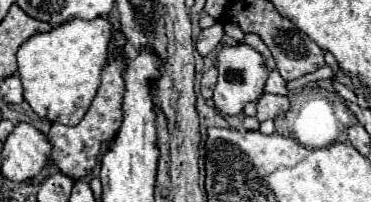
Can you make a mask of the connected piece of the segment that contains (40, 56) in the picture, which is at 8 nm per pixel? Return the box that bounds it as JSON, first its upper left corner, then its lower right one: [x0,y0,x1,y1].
[17,18,111,126]

